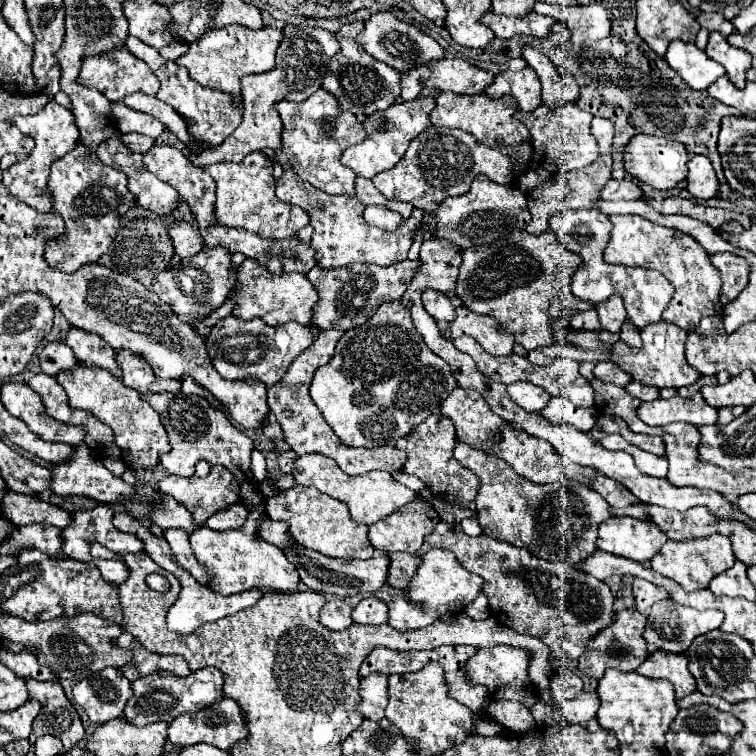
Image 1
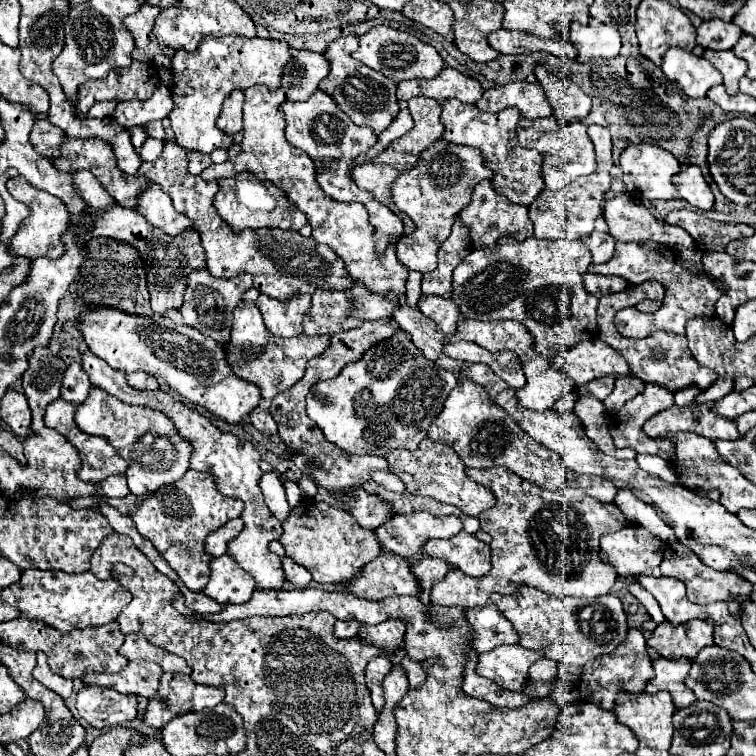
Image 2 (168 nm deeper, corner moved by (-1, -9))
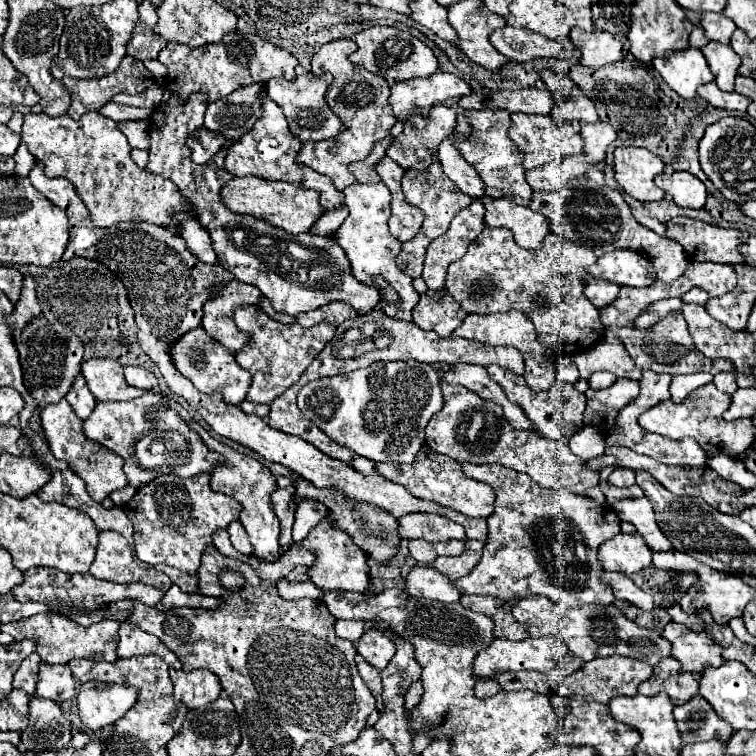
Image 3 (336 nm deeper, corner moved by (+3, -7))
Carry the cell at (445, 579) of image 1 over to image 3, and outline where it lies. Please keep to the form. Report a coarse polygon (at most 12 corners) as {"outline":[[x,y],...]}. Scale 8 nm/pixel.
{"outline":[[462,464],[496,492],[462,594],[612,604],[608,504]]}

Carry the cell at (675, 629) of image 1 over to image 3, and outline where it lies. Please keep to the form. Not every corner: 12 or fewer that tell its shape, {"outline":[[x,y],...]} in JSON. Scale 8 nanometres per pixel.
{"outline":[[670,622],[662,638],[686,672],[724,664],[704,630]]}

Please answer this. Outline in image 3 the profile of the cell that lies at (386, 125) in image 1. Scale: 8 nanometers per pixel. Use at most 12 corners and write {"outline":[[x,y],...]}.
{"outline":[[456,110],[414,112],[386,156],[424,170],[456,128]]}

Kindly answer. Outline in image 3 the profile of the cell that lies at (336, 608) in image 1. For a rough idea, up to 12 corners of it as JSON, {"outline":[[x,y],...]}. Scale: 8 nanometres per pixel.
{"outline":[[338,620],[336,636],[356,642],[364,634],[364,622]]}

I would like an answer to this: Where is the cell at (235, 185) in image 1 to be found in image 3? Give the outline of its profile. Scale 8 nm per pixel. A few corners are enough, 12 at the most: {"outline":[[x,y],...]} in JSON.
{"outline":[[232,178],[220,200],[290,234],[322,216],[312,190]]}

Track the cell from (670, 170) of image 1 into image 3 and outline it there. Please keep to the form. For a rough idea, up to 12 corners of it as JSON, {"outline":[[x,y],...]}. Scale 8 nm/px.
{"outline":[[616,148],[618,186],[640,202],[662,200],[660,156]]}

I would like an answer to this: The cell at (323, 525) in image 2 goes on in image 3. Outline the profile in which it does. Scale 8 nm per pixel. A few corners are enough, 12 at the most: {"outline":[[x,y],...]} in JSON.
{"outline":[[328,518],[300,544],[322,592],[364,592],[366,552]]}

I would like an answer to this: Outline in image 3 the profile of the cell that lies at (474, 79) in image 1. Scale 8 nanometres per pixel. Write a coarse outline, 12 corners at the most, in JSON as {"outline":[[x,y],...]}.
{"outline":[[440,70],[430,78],[396,82],[390,104],[396,118],[414,106],[438,102],[472,92],[462,78]]}

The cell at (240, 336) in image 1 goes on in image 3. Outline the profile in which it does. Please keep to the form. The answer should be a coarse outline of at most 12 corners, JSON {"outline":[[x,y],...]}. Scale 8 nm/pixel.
{"outline":[[236,306],[250,334],[236,362],[252,374],[246,398],[272,404],[334,336]]}

